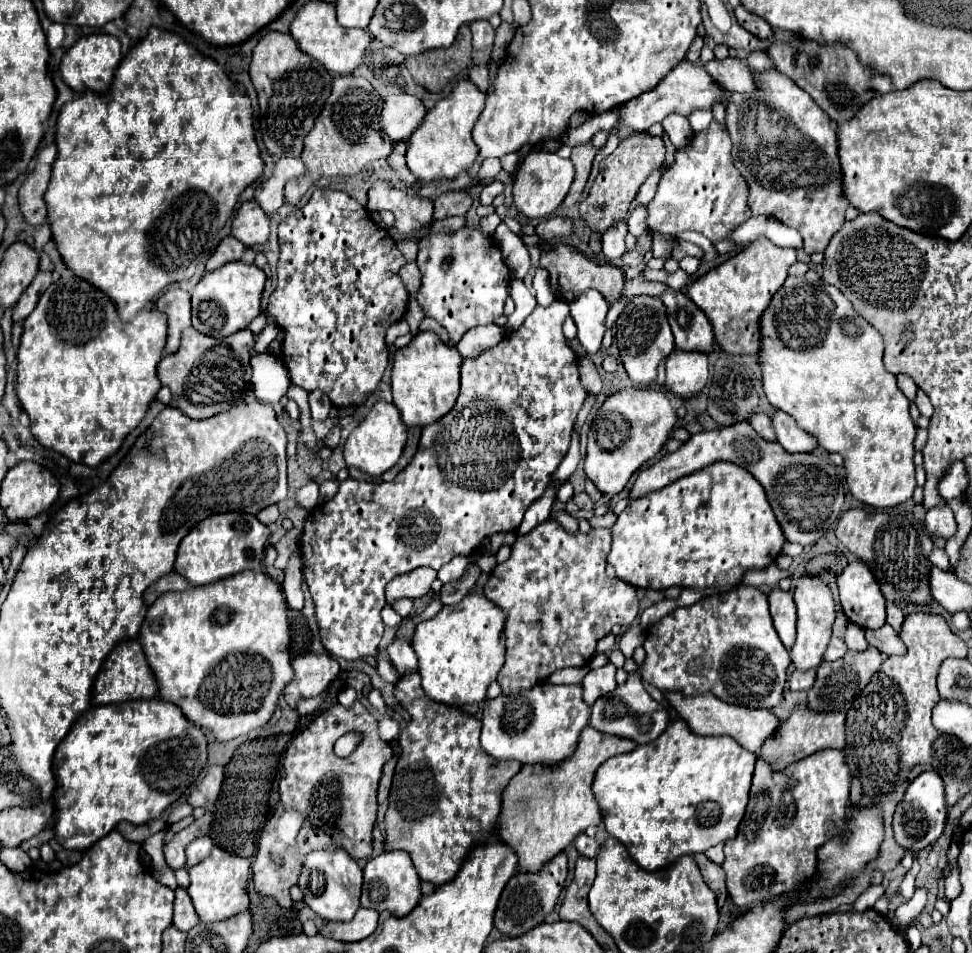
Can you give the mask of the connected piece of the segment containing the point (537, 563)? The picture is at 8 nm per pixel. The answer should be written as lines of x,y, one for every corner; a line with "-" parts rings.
555,519
539,523
527,535
517,535
511,547
511,557
491,571
491,577
483,589
485,597
493,601
505,613
505,637
507,657
499,671
497,683
503,695
525,691
541,681
547,681
551,673
563,667
581,667
595,655
595,645
605,637
613,625
629,627
639,613
639,601
635,587
605,575
605,557
611,549
609,529
591,529
589,533
569,533

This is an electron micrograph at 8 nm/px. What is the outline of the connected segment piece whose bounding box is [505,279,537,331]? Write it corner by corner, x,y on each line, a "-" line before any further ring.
513,279
511,281
511,289
509,289
513,301
515,301
515,311
513,315
509,317
505,329
507,331
515,331
517,327
521,327
521,323
529,317
529,314
533,311
537,305
537,301
534,295
527,291
527,287
523,285
521,279

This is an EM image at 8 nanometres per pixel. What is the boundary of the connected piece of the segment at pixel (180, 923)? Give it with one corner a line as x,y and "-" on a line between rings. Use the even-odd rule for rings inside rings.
175,889
175,915
173,915
173,925
187,933
189,929
193,929
199,923
197,913
193,909
193,903
187,895
185,889

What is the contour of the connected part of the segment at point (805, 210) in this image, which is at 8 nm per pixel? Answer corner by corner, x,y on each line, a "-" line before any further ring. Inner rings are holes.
777,69
757,73
757,83
757,93
733,93
727,107
727,131
733,141
731,153
735,167
749,183
751,213
753,217
773,217
797,229
809,255
823,251
831,235
845,223
845,209
849,207
843,193
835,125
807,91
785,79
-
751,111
755,111
753,123

